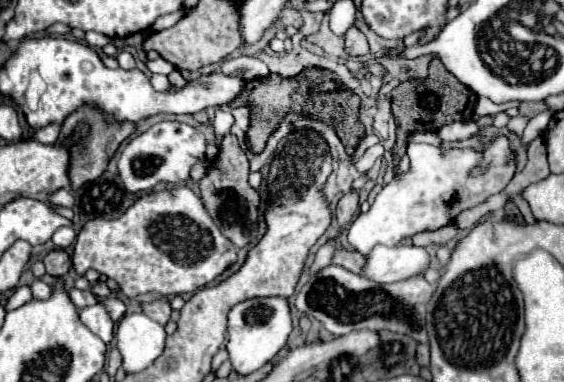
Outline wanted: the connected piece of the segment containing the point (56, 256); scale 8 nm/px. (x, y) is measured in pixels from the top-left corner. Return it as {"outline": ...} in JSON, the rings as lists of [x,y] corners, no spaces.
{"outline":[[[51,250],[45,258],[43,258],[43,264],[47,268],[47,274],[51,276],[63,276],[67,274],[69,270],[73,270],[71,266],[71,256],[65,252],[65,250]]]}

